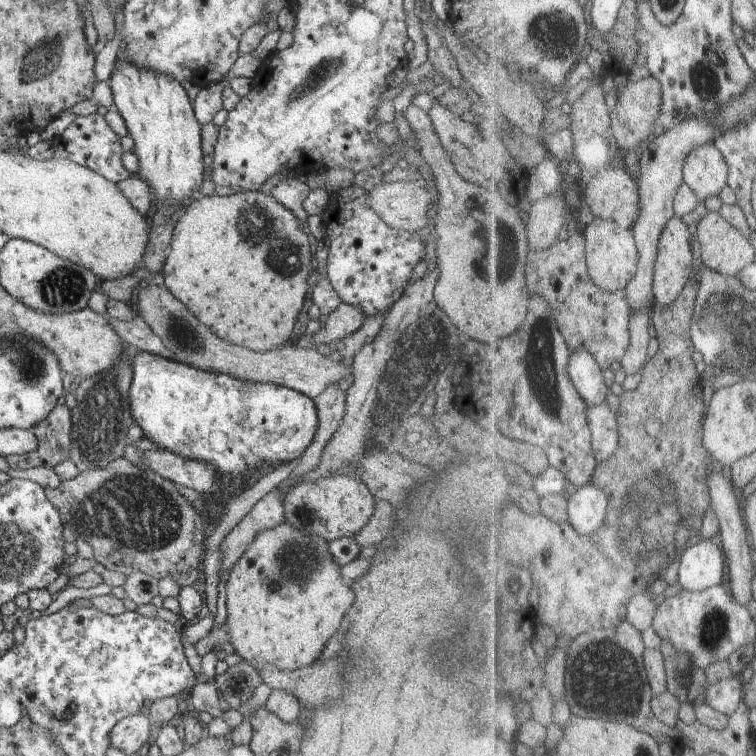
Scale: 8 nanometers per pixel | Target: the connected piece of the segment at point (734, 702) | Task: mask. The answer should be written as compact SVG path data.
M740 675L712 684L706 693L707 703L728 716L736 714L746 701L746 686Z

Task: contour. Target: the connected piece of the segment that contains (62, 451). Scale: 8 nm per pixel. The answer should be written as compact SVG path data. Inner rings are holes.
M58 404L46 420L31 429L36 436L36 450L21 457L6 457L10 469L45 467L54 469L56 464L69 459L72 450L71 409Z

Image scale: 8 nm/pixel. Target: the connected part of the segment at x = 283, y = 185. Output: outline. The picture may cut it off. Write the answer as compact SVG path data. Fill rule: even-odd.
M290 177L285 181L278 182L272 188L270 195L278 200L286 208L294 212L298 220L306 221L307 213L303 210L302 202L310 194L311 189L308 184L299 180L298 177Z

